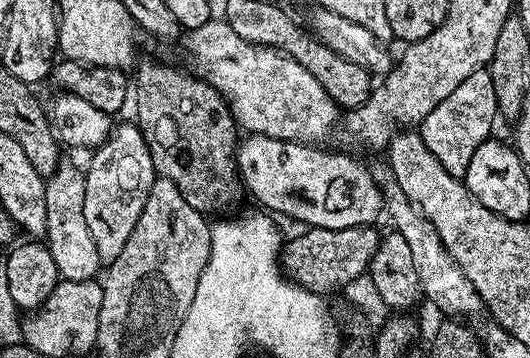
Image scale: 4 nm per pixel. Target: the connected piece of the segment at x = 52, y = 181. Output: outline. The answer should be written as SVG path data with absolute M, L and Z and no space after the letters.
M68 162L61 163L55 174L48 177L45 191L47 192L45 240L51 257L55 259L58 275L67 282L96 279L102 273L103 265L100 262L98 249L95 248L95 240L91 237L87 220L84 219L86 182L82 169Z

